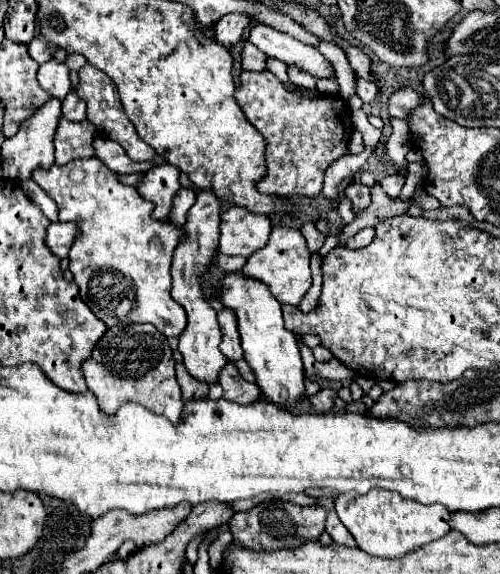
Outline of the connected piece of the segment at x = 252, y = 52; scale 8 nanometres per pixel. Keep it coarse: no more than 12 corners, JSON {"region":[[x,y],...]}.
{"region":[[250,41],[244,43],[242,67],[262,71],[266,55]]}

